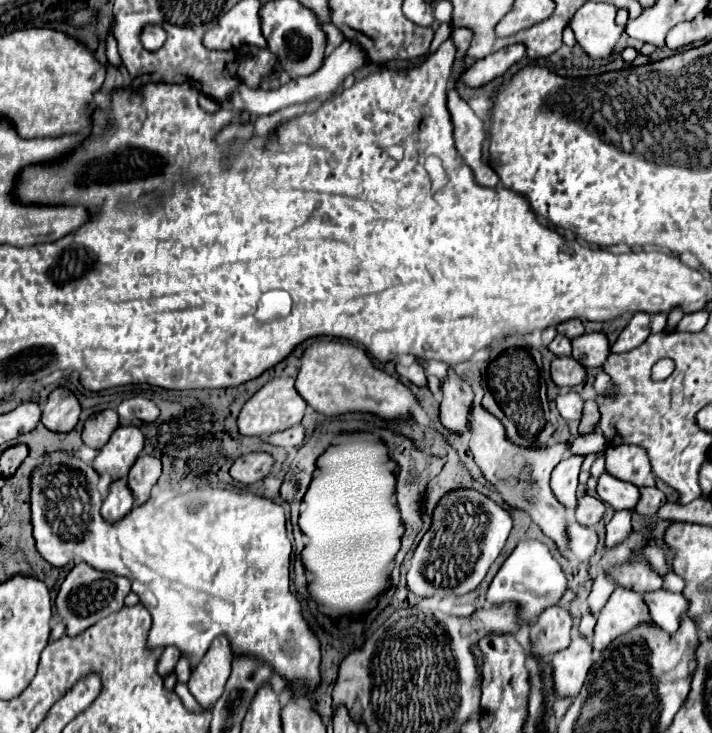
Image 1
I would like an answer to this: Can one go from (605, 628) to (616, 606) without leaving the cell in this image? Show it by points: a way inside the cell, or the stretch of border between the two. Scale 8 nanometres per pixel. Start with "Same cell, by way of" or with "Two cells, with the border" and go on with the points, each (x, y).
Same cell, by way of (608, 617)

